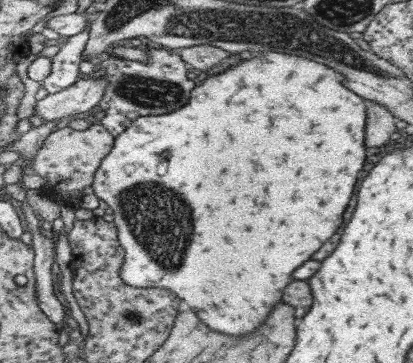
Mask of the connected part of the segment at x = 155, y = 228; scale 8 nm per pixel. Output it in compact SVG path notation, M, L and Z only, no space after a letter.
M264 52L264 54L258 54L256 58L252 60L244 60L228 70L223 70L222 74L216 74L216 76L206 77L206 80L202 84L198 84L192 92L190 92L190 100L184 108L178 108L178 110L173 111L172 113L162 114L159 116L142 116L138 119L135 119L130 126L127 126L120 134L114 137L113 146L110 150L110 153L107 156L104 156L98 164L98 168L94 171L93 180L91 184L92 193L102 200L108 206L108 212L112 214L114 219L114 227L116 227L116 236L120 245L122 245L122 250L124 251L124 261L122 261L121 270L118 271L120 278L124 284L130 284L134 288L164 288L164 290L170 290L176 298L184 300L190 310L200 318L200 322L204 322L210 330L214 332L222 332L222 334L236 334L236 336L242 336L242 334L248 334L252 330L256 330L258 326L262 326L262 322L266 320L266 316L270 314L270 310L274 308L276 302L280 302L280 296L282 296L282 290L288 286L290 282L290 272L294 272L302 262L310 260L310 254L314 254L334 232L336 228L342 224L342 212L348 204L348 200L352 198L352 188L354 188L354 182L356 182L356 176L358 172L362 170L362 164L364 164L364 144L362 144L362 130L364 130L364 100L352 94L350 90L342 88L340 86L340 80L342 76L322 64L314 64L312 60L300 60L298 56L284 56L284 54L278 54L278 52Z

